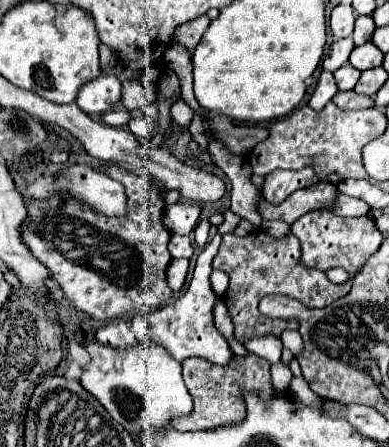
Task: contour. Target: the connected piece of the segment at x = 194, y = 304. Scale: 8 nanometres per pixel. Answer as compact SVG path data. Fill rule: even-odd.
M216 233L214 239L200 253L196 269L194 269L194 279L182 297L178 297L174 303L170 303L158 311L134 315L134 321L118 319L114 323L108 323L96 331L96 339L102 345L114 347L114 349L118 349L118 347L126 349L126 347L132 347L132 345L138 345L144 341L154 341L154 343L162 345L176 361L184 361L188 357L200 357L212 365L220 365L220 367L228 365L234 359L234 353L232 353L228 341L224 339L224 335L214 325L214 305L218 301L218 295L214 293L214 289L210 287L210 281L208 281L210 271L212 271L210 263L214 259L214 255L218 253L220 237L222 235Z

